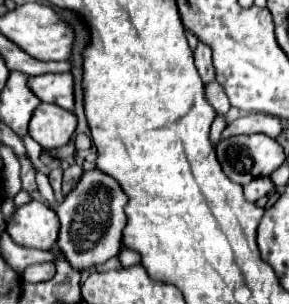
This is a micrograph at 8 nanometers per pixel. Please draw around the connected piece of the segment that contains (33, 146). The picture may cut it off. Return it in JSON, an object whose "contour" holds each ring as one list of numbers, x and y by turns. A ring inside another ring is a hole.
{"contour":[[28,134,23,137,23,142,26,149,26,156,29,158,31,157,31,162,35,168,38,171,43,172,43,174,47,174,47,176,49,176,49,168,45,166,40,160,42,147]]}

